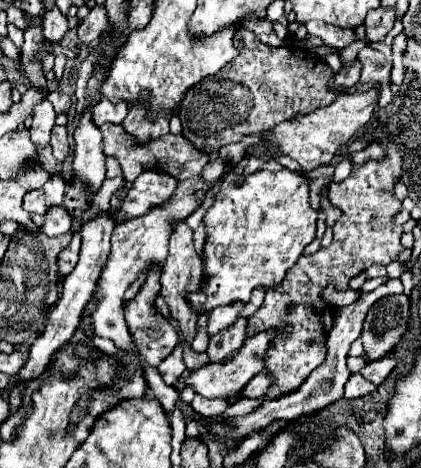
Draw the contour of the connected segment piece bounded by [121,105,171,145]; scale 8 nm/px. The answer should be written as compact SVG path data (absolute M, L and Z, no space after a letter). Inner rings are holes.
M137 105L137 109L129 109L121 127L137 143L145 145L145 143L169 133L169 119L171 117L165 117L165 121L145 121L145 109L141 109L141 105Z

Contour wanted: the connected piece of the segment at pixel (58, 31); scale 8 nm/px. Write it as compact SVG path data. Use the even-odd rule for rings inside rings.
M55 7L49 15L43 15L43 39L49 43L59 43L63 35L67 33L67 17L61 15L61 11Z

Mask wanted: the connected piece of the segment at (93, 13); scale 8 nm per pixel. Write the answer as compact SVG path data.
M95 5L79 25L79 39L83 43L93 43L95 39L99 39L105 33L107 23L109 23L109 19L105 13L105 5Z

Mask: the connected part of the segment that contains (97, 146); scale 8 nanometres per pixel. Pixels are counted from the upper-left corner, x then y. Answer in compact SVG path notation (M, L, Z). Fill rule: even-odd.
M89 107L73 131L73 173L89 181L93 195L105 179L105 153L101 145L101 131L93 125Z

